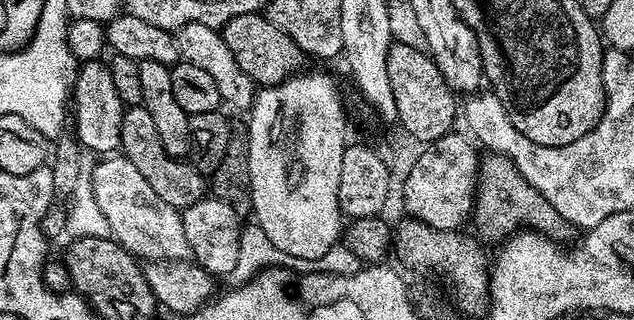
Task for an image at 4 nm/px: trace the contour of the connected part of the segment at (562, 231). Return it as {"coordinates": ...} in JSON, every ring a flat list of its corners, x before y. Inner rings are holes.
{"coordinates":[[495,153,485,154,480,161,476,176,475,223,475,234,484,241,503,241,521,229,531,229,549,239,564,241,570,232,569,223,556,212,550,201,546,201,546,197,542,197,542,193,538,193,538,189,534,189,534,185,530,185,530,181,526,181,526,177,522,177,522,173,518,173,514,161]]}

